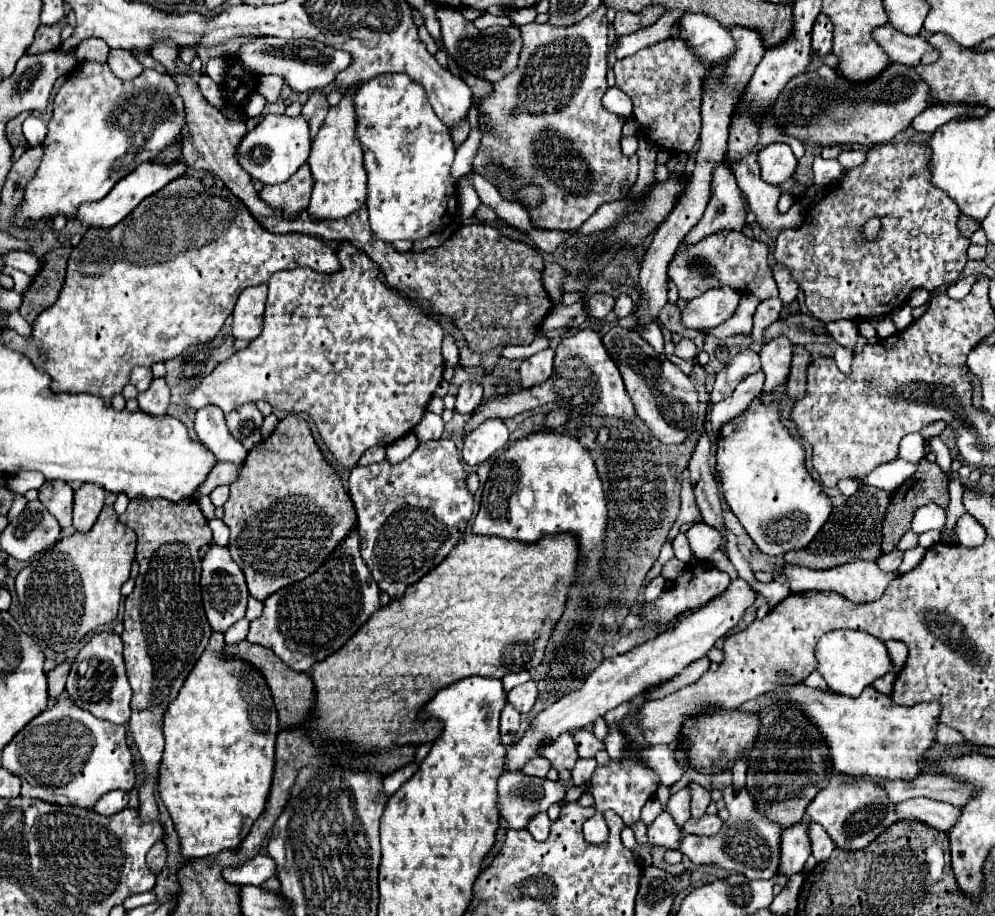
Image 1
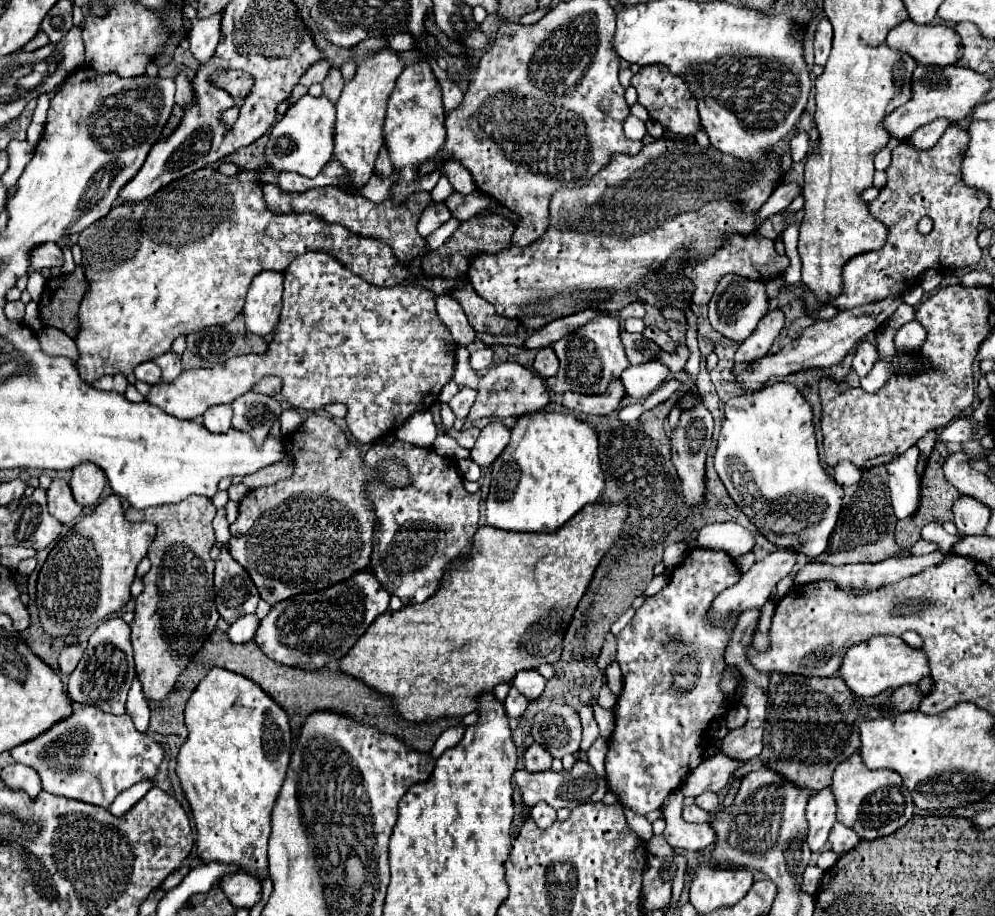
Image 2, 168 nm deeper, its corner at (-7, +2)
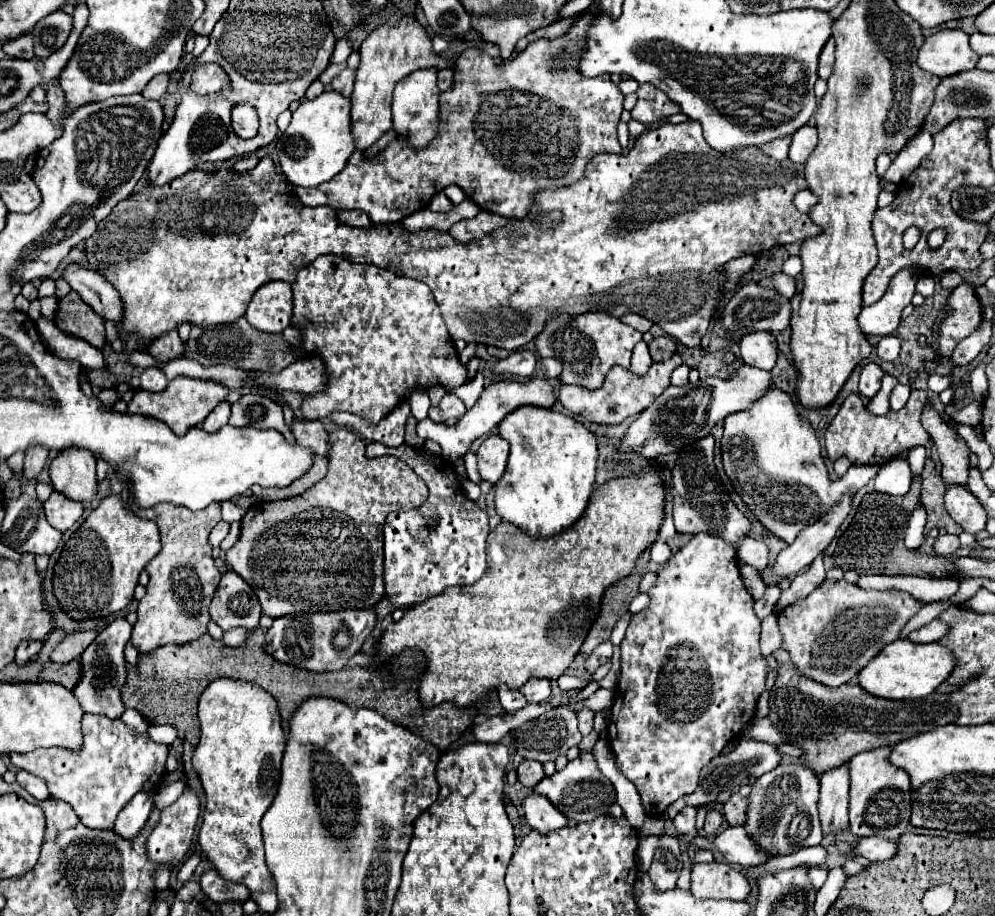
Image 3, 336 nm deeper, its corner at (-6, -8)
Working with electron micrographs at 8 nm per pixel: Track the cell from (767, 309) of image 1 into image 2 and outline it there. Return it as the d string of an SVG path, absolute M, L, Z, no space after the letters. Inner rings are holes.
M781 309L769 311L763 317L763 321L759 321L755 333L751 333L751 337L739 345L739 349L735 353L735 361L741 365L745 361L745 365L747 365L747 363L753 363L753 361L765 357L783 327L785 327L785 313Z

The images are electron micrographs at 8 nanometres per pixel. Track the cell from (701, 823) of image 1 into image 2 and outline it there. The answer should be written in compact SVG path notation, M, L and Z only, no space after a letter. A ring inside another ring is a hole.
M689 805L689 807L683 807L683 819L689 823L707 823L709 813L699 809L697 805Z

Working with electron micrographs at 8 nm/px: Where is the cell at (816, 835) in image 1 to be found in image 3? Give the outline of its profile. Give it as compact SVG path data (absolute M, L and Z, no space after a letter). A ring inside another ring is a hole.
M864 837L860 843L854 847L860 857L866 857L870 861L886 861L896 855L898 851L898 841L892 839L874 839L874 837Z

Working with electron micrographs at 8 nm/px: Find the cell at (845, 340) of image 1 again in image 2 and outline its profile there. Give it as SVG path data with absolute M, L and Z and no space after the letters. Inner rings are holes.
M861 341L855 355L853 355L853 369L857 375L867 375L873 367L873 363L877 361L877 349L875 345Z

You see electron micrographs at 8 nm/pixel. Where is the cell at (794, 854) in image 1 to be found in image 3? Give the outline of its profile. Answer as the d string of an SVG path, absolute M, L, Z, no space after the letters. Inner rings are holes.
M848 763L822 773L818 811L824 835L828 835L830 831L848 829L848 789L850 789Z

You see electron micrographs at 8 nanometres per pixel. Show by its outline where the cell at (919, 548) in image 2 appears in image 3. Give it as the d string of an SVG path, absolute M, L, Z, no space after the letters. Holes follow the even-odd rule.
M940 533L940 535L936 537L936 543L934 543L934 553L936 553L936 555L942 555L942 557L950 557L958 547L960 547L958 535Z

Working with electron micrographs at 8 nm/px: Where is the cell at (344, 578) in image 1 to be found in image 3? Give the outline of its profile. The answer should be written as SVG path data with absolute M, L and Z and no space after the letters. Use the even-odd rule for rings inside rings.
M346 609L334 613L302 613L302 615L286 615L274 619L274 625L266 635L266 651L274 655L274 659L282 659L284 663L308 669L308 671L338 671L344 669L350 657L354 657L368 635L376 625L374 609Z

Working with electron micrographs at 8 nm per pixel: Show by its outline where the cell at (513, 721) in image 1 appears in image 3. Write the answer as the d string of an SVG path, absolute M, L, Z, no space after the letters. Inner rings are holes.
M506 685L498 687L498 697L500 697L500 703L502 703L504 711L508 711L508 713L514 713L514 711L526 707L526 703L528 703L526 697L518 689L510 689Z

